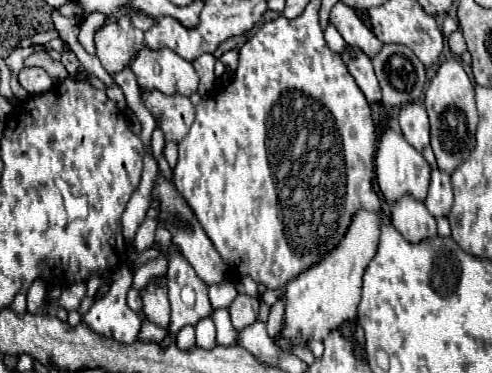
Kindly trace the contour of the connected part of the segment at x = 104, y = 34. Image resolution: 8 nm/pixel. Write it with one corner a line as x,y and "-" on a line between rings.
119,17
119,21
97,29
95,47
101,65
113,75
131,67
135,53
143,47
143,31
133,29
129,17

